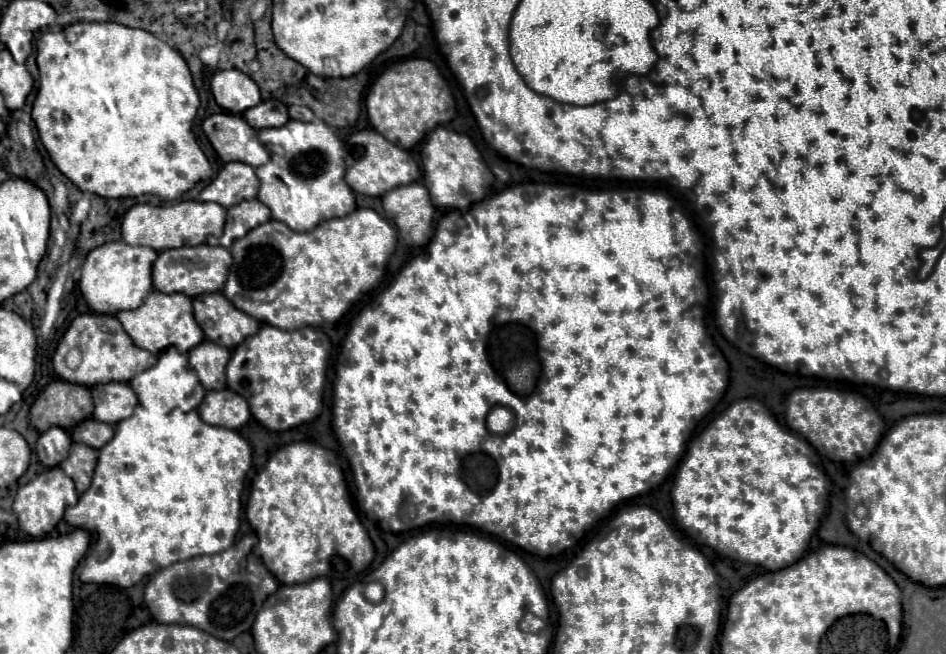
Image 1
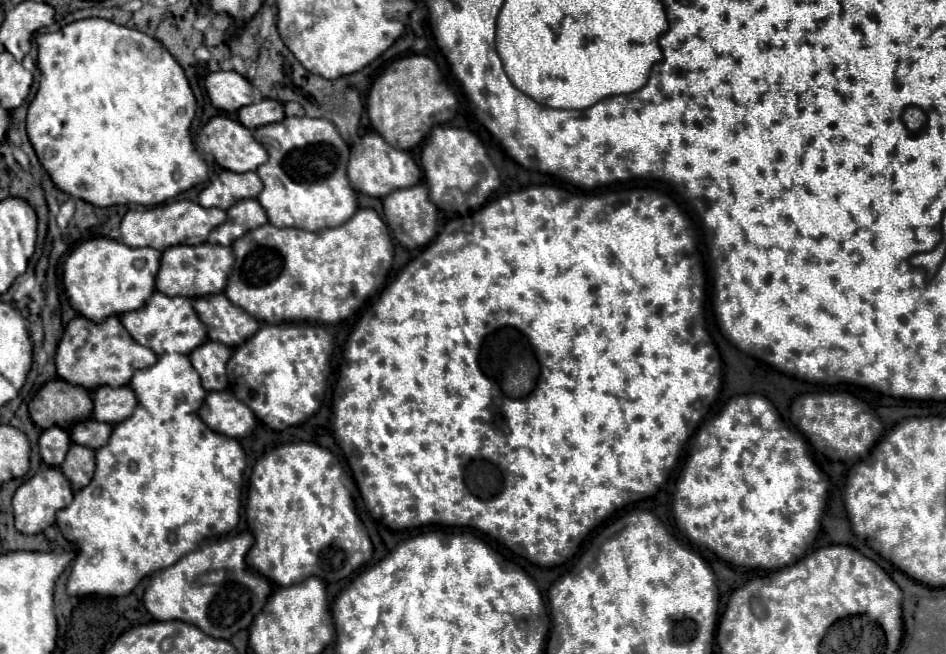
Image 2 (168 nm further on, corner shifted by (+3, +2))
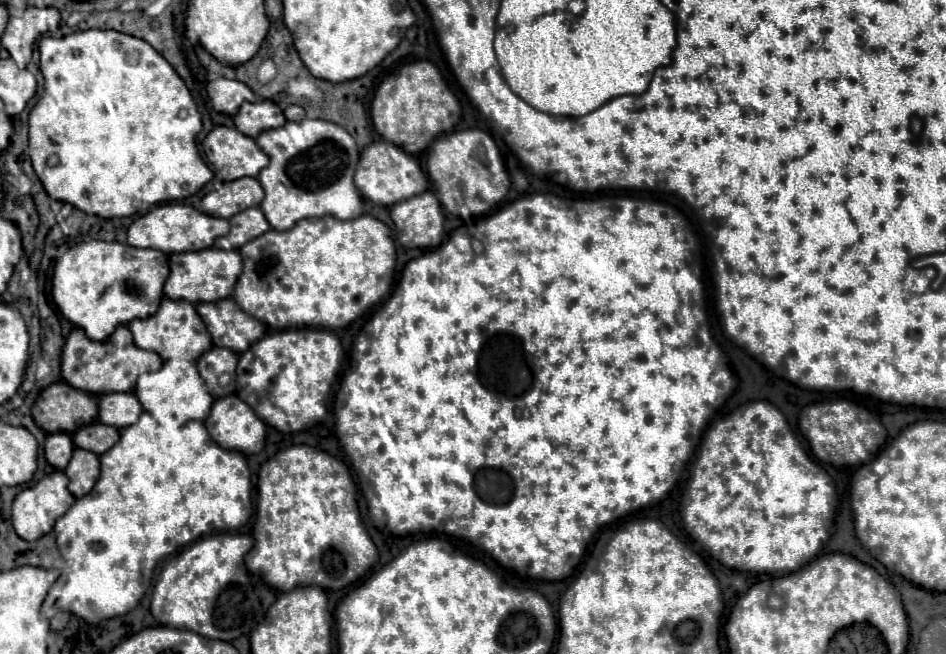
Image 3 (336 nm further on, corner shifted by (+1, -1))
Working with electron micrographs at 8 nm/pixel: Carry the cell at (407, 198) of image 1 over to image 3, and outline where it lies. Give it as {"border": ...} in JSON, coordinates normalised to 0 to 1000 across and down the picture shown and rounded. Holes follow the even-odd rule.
{"border":[[[457,291],[416,312],[412,330],[429,379],[463,379],[469,365],[469,330]]]}

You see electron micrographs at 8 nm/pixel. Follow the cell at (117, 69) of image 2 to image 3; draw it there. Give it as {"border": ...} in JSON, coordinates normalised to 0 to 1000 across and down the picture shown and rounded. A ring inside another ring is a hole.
{"border":[[[89,46],[89,49],[78,49],[74,55],[64,58],[45,57],[40,66],[40,80],[42,84],[41,102],[47,113],[47,144],[44,144],[40,162],[36,162],[32,171],[30,226],[36,263],[42,272],[42,278],[53,303],[72,309],[78,318],[82,318],[91,327],[97,327],[97,330],[131,333],[131,330],[142,330],[146,324],[154,324],[156,321],[154,312],[161,315],[161,312],[175,309],[175,306],[199,303],[224,275],[226,266],[216,251],[216,245],[211,242],[209,226],[207,226],[207,208],[214,199],[214,180],[203,153],[203,144],[197,135],[197,128],[192,125],[192,119],[184,110],[184,104],[156,64],[129,52],[129,49],[123,49],[123,46]]]}

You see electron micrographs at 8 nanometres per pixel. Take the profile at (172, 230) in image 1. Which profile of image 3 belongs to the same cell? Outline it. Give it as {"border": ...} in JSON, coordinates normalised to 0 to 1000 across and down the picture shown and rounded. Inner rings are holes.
{"border":[[[173,312],[140,339],[140,346],[135,349],[135,373],[144,379],[163,379],[173,388],[201,385],[201,382],[222,379],[226,367],[233,361],[239,361],[241,352],[243,352],[243,343],[237,333],[220,330],[197,312]]]}

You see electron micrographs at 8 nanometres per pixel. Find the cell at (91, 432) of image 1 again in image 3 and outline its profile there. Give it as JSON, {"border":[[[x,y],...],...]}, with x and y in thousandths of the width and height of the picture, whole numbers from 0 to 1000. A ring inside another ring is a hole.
{"border":[[[97,645],[95,651],[89,651],[85,654],[76,673],[82,685],[89,685],[89,688],[95,688],[99,694],[110,694],[112,688],[116,688],[127,670],[127,661],[125,654],[121,651],[108,651],[106,645]]]}

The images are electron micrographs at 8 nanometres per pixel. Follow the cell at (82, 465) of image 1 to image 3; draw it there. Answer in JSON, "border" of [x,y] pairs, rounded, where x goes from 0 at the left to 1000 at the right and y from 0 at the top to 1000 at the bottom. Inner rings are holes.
{"border":[[[80,685],[78,694],[76,694],[76,703],[74,703],[74,709],[70,713],[68,722],[74,731],[74,752],[80,761],[91,758],[97,749],[97,743],[101,740],[104,725],[106,725],[104,694]]]}

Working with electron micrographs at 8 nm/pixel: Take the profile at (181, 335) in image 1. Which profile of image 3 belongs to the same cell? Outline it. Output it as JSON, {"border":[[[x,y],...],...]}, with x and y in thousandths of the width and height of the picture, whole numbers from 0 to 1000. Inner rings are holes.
{"border":[[[173,456],[167,477],[154,489],[140,489],[135,495],[142,523],[152,532],[165,538],[171,554],[175,550],[209,550],[218,535],[224,532],[224,517],[218,508],[218,498],[214,486],[209,486],[209,477],[205,465],[197,459],[180,459]]]}

